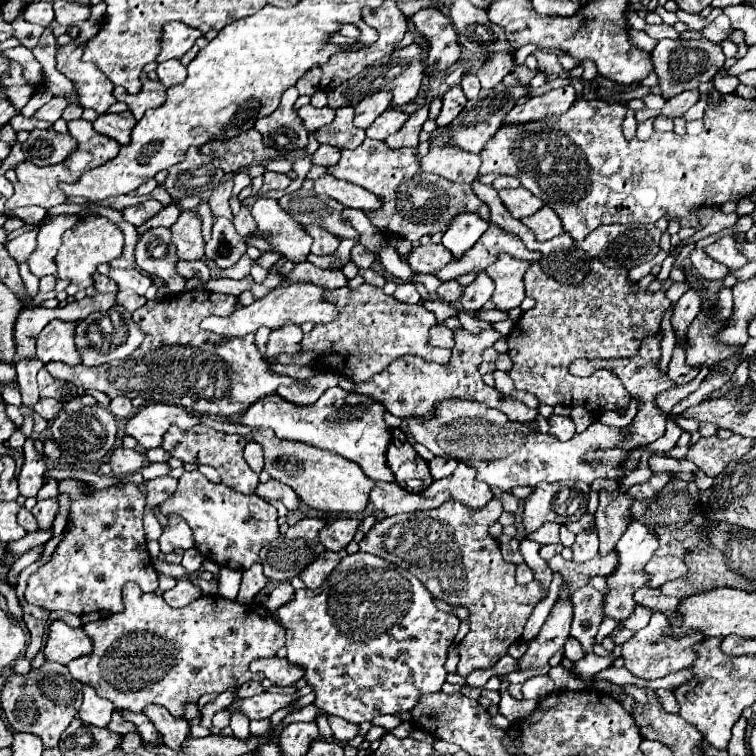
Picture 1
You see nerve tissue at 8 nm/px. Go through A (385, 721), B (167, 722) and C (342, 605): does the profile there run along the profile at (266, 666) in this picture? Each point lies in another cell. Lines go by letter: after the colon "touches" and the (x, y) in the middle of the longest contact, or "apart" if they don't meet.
A: apart
B: apart
C: touches (295, 666)

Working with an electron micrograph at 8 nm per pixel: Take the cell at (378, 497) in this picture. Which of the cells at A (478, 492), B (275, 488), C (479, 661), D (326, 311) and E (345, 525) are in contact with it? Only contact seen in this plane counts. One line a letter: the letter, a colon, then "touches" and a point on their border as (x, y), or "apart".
A: touches (436, 495)
B: apart
C: touches (418, 510)
D: apart
E: apart

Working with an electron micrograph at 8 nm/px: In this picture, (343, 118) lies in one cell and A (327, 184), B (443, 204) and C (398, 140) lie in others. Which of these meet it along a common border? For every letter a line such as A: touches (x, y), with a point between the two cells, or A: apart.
A: apart
B: touches (355, 147)
C: apart

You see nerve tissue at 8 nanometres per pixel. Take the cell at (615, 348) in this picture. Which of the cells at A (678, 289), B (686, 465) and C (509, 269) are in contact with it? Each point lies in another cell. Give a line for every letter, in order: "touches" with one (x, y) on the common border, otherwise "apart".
A: touches (668, 297)
B: apart
C: touches (523, 280)

